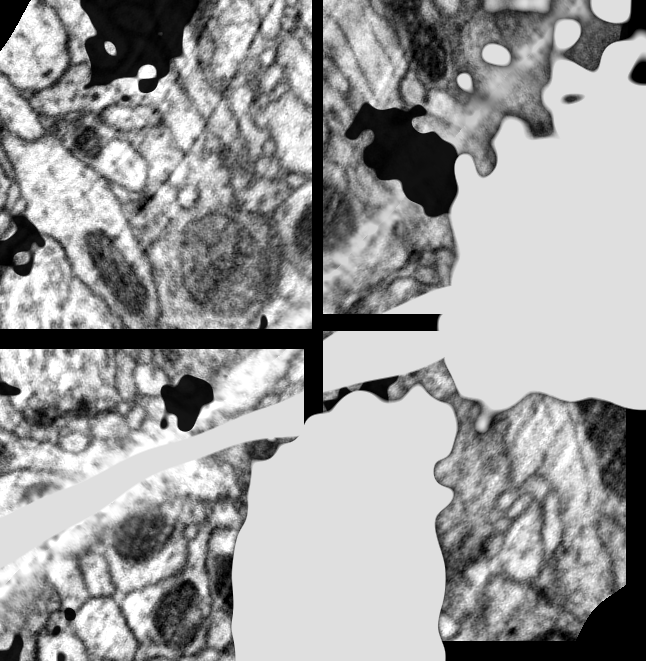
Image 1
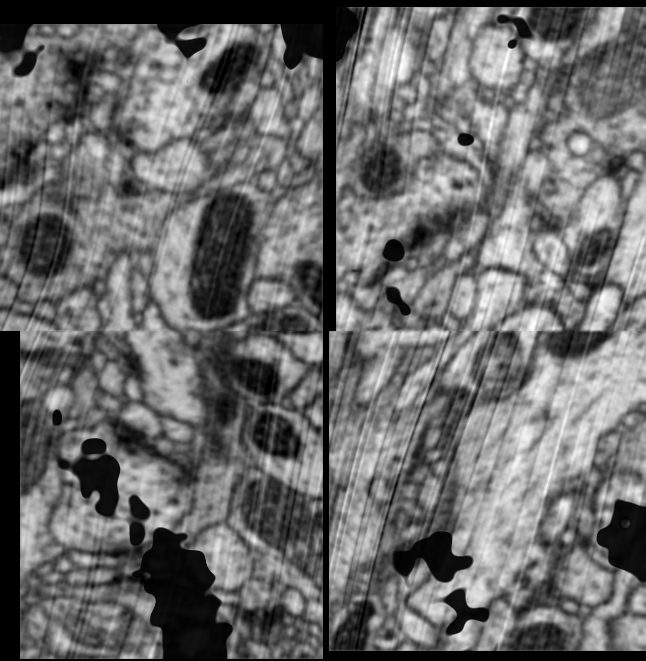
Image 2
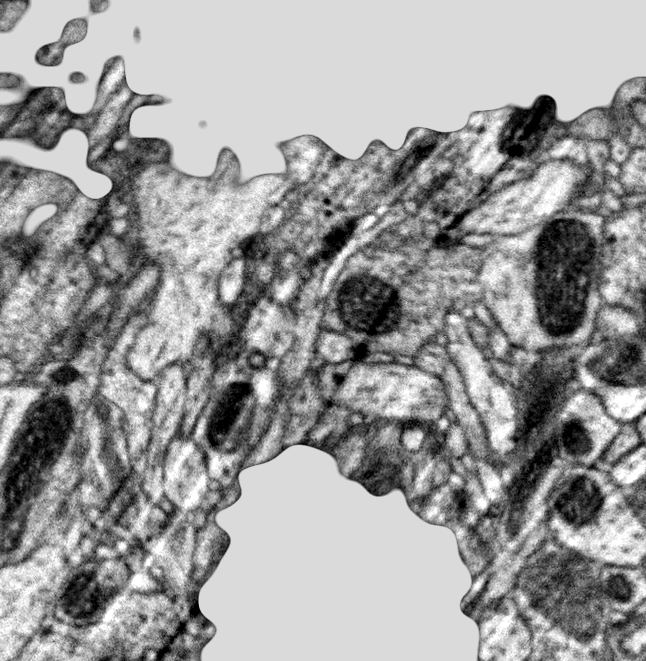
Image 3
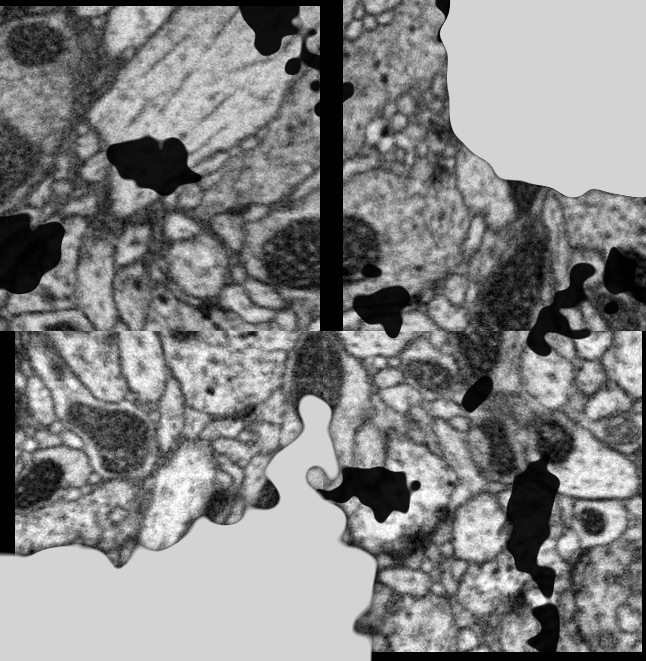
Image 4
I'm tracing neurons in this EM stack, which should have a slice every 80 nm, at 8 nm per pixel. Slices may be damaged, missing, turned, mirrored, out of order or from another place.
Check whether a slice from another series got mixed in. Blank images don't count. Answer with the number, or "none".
none

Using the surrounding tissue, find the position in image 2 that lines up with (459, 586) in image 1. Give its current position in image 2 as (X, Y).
(87, 41)

